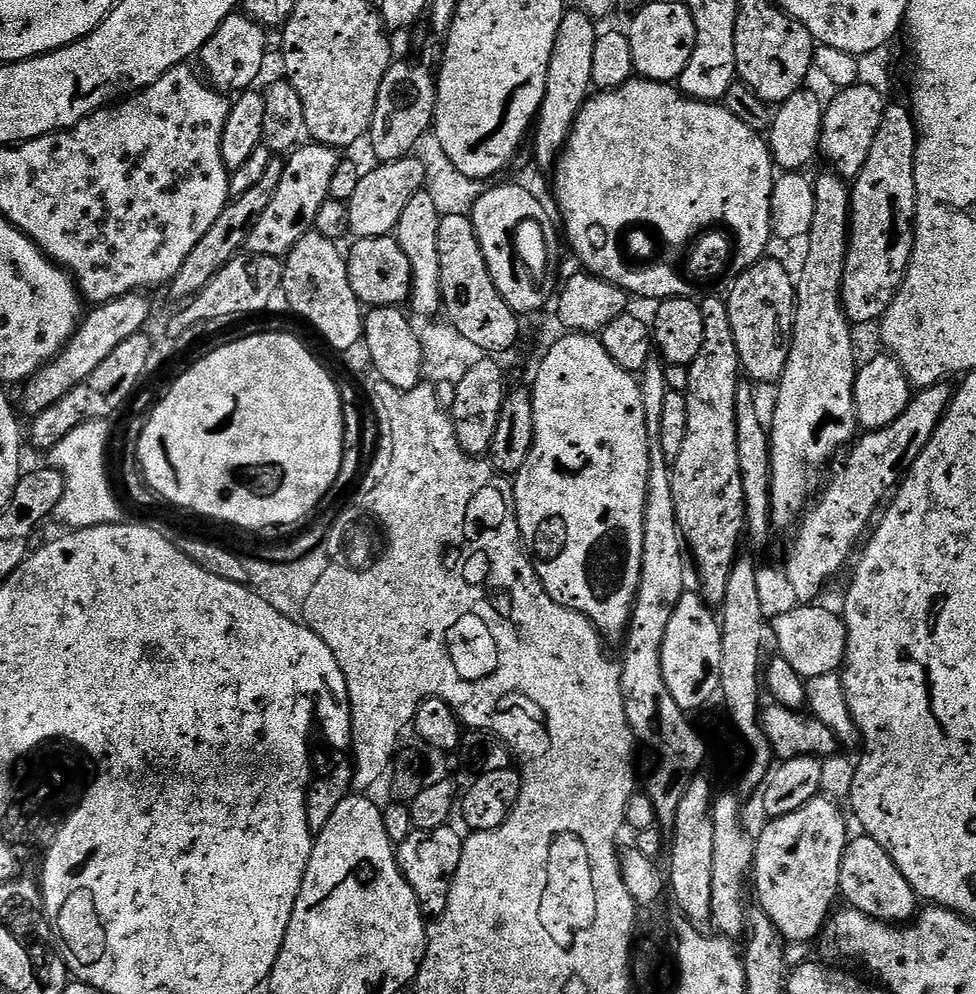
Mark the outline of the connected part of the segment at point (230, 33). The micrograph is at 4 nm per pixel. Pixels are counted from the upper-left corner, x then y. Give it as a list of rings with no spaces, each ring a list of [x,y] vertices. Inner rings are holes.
[[[243,14],[228,16],[222,26],[205,42],[198,53],[199,67],[204,67],[203,75],[207,83],[221,94],[239,94],[249,91],[264,68],[264,59],[268,56],[269,33],[261,24],[256,24]]]

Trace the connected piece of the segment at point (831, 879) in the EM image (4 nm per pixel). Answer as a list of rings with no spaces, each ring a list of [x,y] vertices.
[[[824,794],[815,796],[806,802],[806,806],[794,810],[794,814],[769,819],[760,837],[755,837],[754,880],[756,876],[756,896],[760,899],[758,908],[772,919],[789,945],[804,944],[815,936],[817,939],[830,919],[832,903],[840,896],[840,867],[848,847],[850,831],[839,806],[835,799],[829,799]]]

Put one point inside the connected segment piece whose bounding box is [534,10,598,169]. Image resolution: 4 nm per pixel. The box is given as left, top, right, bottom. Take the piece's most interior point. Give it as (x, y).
(569, 83)

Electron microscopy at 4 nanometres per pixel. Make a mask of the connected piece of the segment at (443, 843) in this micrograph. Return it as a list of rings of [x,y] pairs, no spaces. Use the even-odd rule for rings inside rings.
[[[445,826],[421,832],[413,830],[410,838],[406,838],[406,842],[402,842],[396,848],[398,866],[410,886],[410,890],[414,890],[425,917],[439,918],[444,915],[450,898],[452,879],[458,870],[458,862],[462,858],[463,845],[462,836],[459,836],[452,826]]]

